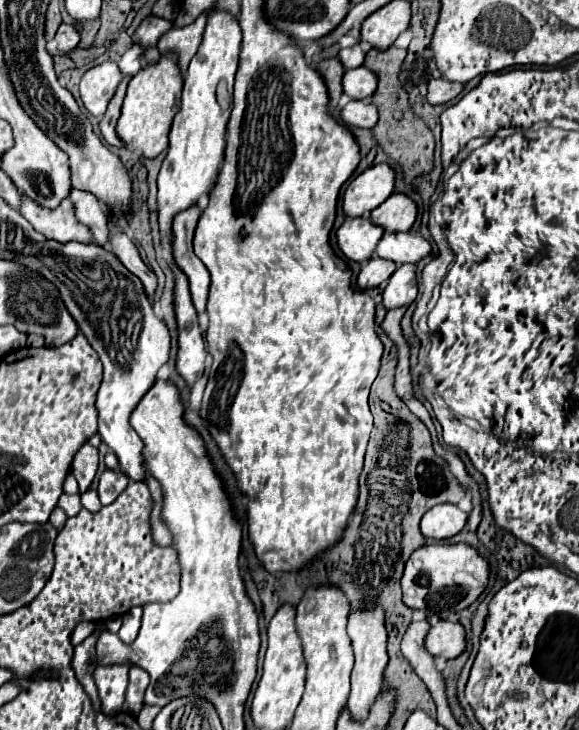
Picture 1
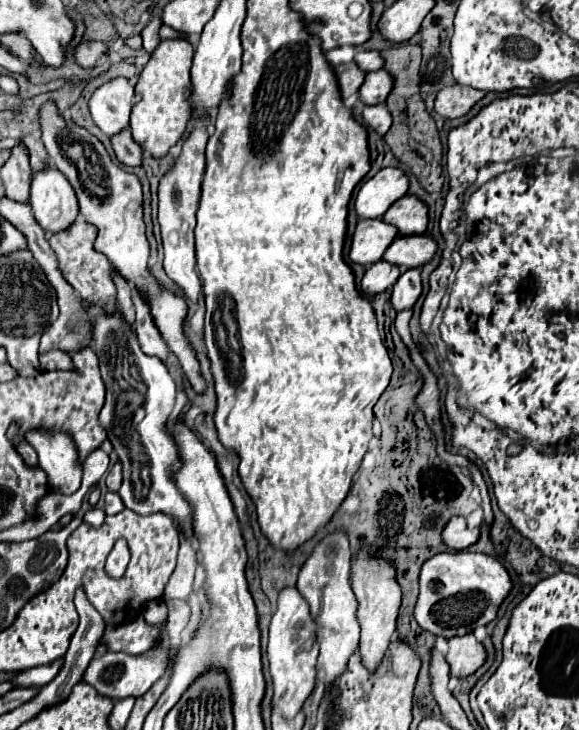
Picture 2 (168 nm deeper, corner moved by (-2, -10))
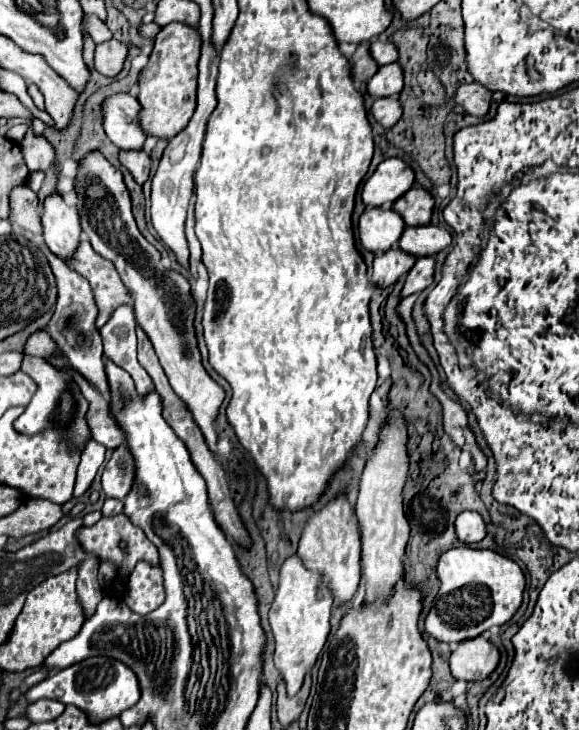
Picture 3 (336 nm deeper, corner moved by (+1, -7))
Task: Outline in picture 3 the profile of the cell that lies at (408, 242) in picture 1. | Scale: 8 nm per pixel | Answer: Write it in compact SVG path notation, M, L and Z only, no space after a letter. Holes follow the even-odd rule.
M415 226L415 228L405 228L399 246L405 252L411 252L413 256L433 256L445 250L451 244L453 236L449 230L439 228L439 226Z

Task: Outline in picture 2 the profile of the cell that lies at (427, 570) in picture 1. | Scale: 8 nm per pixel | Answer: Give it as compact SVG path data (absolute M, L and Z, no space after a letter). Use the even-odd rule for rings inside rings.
M444 551L434 555L422 565L418 585L420 593L414 605L414 617L422 629L444 639L466 635L474 625L490 623L512 587L510 575L500 561L472 551Z

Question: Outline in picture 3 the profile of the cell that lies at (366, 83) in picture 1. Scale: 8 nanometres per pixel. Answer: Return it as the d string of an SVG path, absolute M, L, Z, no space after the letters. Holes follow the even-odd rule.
M397 62L381 66L367 84L367 90L373 98L399 94L401 88L403 88L403 68L399 68Z

